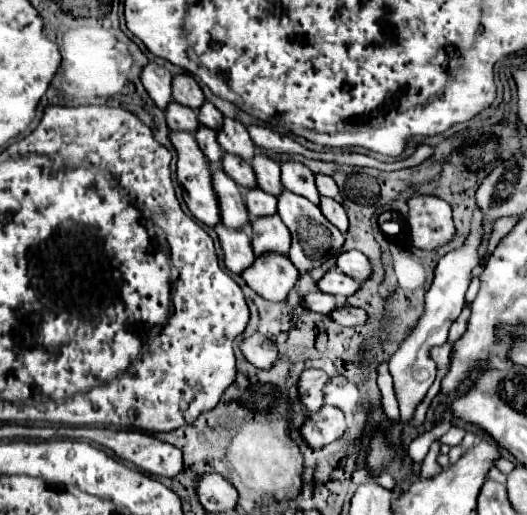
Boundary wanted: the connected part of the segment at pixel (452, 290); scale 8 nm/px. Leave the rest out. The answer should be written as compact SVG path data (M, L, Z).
M476 210L474 218L472 218L472 232L470 232L468 240L460 248L450 250L446 256L440 258L440 262L436 266L434 282L424 296L424 314L420 316L414 330L400 344L400 350L388 360L388 372L394 380L394 394L398 400L402 424L406 424L412 418L416 406L422 402L422 398L426 396L428 388L432 386L432 382L436 378L436 364L430 356L430 350L434 346L442 346L446 342L452 322L462 312L464 296L466 296L466 290L470 284L470 270L478 264L478 250L482 248L482 232L480 230L482 230L480 228L480 214Z

